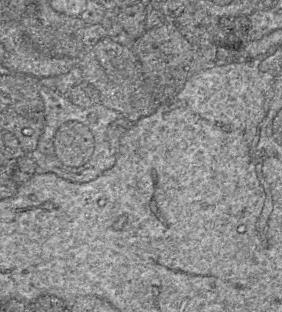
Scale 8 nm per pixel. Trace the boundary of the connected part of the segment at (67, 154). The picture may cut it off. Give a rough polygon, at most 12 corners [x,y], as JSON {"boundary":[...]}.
{"boundary":[[39,78],[39,172],[75,183],[113,167],[107,130],[122,115],[81,108]]}

